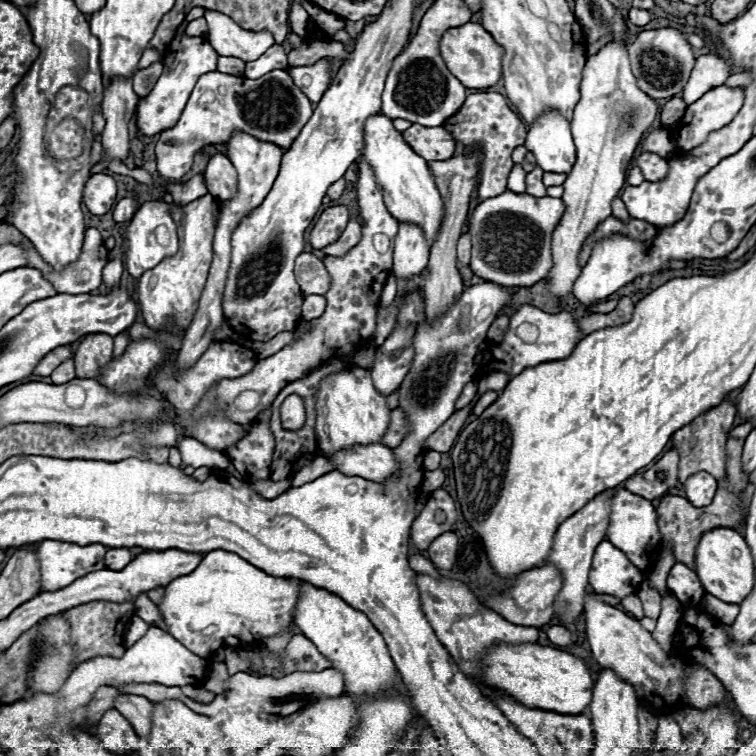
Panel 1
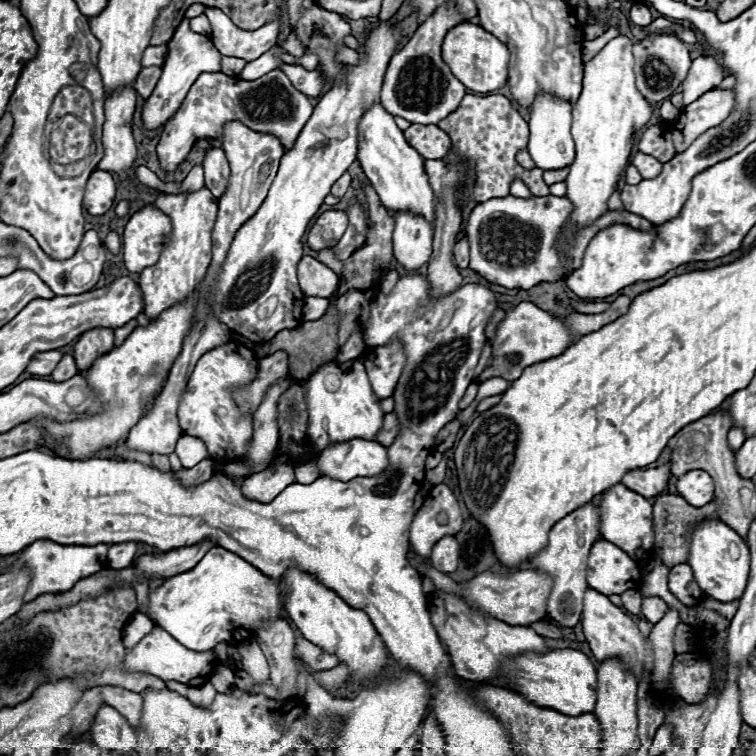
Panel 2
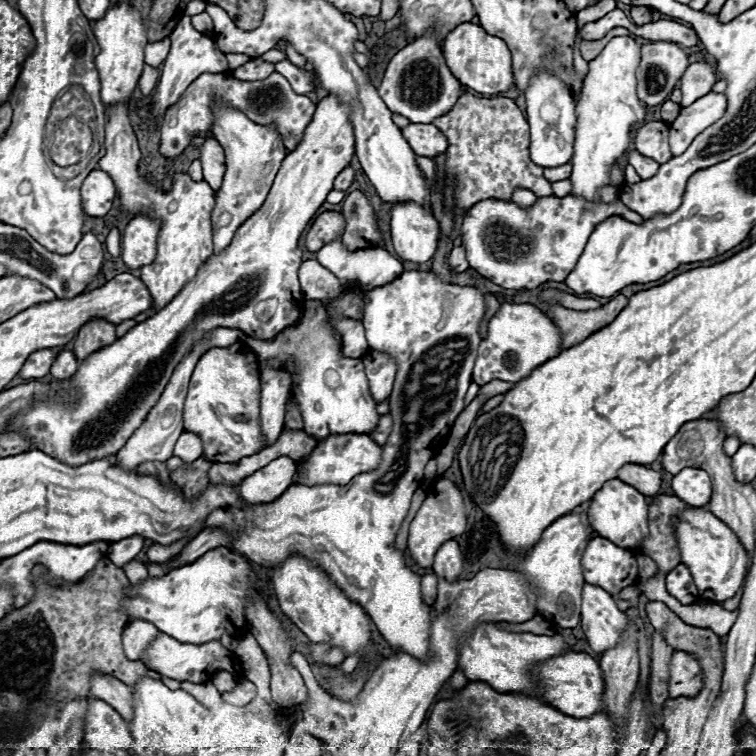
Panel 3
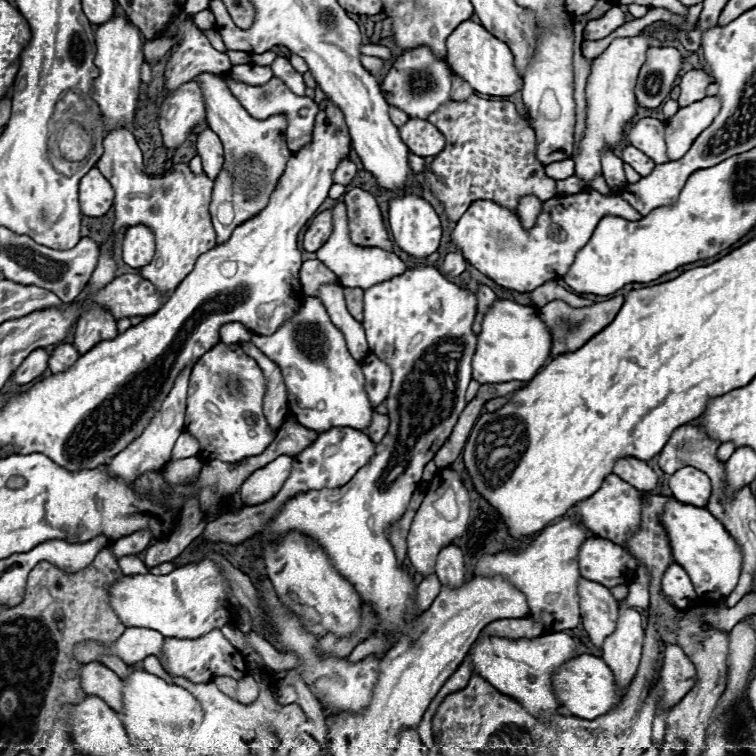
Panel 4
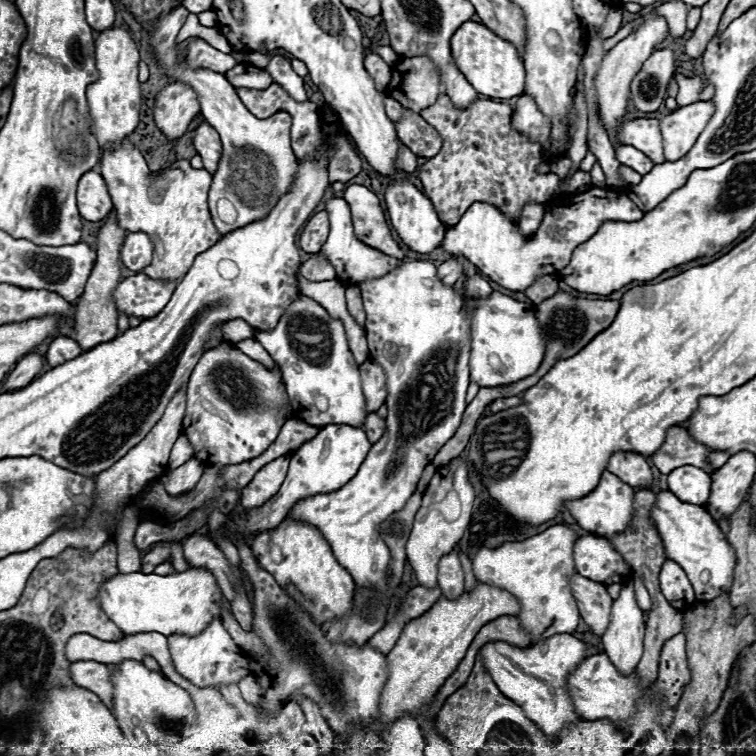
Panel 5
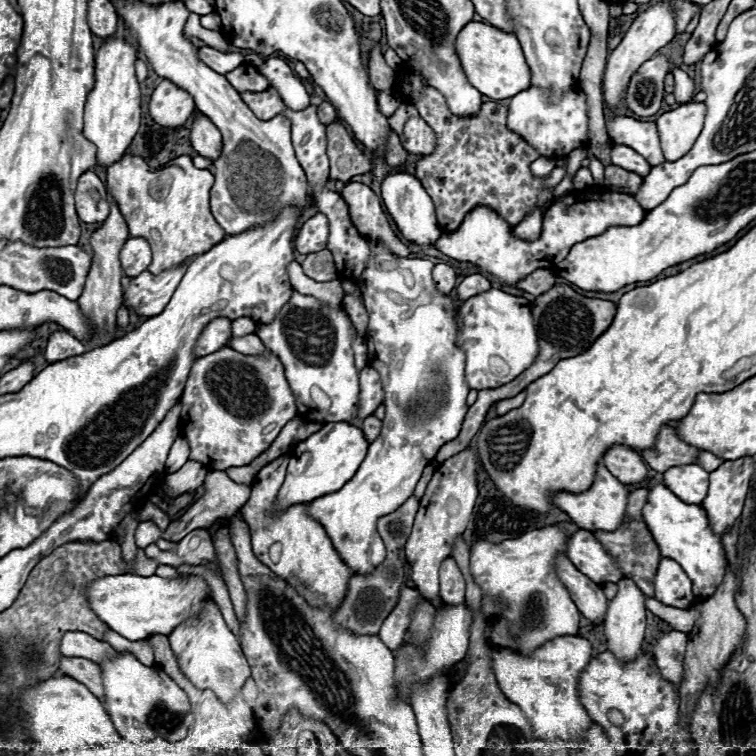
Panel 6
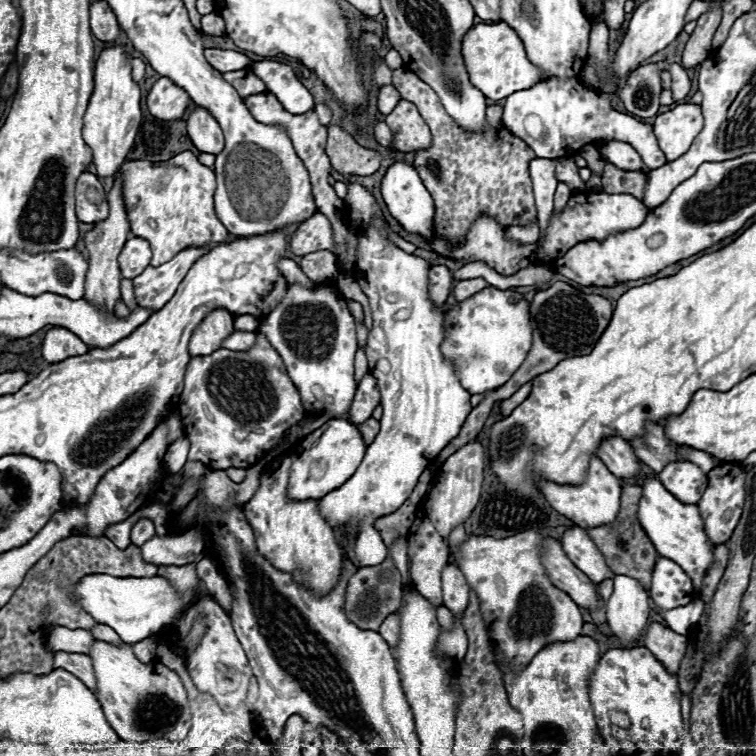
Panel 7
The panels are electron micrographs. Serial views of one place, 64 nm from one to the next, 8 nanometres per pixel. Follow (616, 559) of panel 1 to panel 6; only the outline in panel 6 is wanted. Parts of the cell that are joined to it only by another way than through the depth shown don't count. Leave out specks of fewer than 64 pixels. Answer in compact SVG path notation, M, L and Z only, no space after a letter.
M580 528L568 538L568 558L596 584L604 584L604 580L618 582L622 578L622 572L612 556L608 556L602 544L588 530Z

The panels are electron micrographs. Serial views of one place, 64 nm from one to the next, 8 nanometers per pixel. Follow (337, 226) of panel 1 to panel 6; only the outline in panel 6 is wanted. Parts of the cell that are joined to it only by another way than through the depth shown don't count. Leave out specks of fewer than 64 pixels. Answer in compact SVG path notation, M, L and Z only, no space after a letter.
M316 214L310 220L302 224L302 228L296 234L294 248L300 254L312 254L324 250L328 244L328 220L324 214Z

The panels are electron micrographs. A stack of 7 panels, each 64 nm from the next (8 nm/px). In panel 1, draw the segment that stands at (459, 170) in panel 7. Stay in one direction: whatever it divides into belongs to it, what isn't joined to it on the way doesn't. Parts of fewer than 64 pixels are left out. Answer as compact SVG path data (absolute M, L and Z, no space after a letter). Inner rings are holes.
M476 92L476 94L466 96L466 102L462 104L460 112L456 112L456 116L450 116L444 122L444 128L466 150L478 152L482 156L480 182L478 182L478 196L482 200L500 196L504 190L507 190L508 174L514 168L512 152L518 146L524 145L528 130L526 130L526 124L522 122L522 118L514 110L510 110L508 100L502 94ZM532 170L526 174L526 192L532 196L546 196L546 186L542 182L543 170Z

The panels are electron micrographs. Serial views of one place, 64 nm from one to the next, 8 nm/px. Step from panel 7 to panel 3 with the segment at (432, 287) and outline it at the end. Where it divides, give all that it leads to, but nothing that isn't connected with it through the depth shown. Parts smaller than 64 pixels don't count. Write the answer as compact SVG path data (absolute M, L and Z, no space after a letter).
M456 246L452 248L452 252L448 254L448 266L458 274L458 272L464 272L468 268L468 260L466 260L466 252L464 252L464 246Z

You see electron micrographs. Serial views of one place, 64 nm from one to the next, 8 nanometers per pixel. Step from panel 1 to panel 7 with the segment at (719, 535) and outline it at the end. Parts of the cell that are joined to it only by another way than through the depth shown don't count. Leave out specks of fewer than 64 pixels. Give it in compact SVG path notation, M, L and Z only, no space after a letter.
M646 476L642 482L642 498L638 502L636 516L638 516L640 526L652 540L654 548L658 550L658 554L680 564L686 570L686 574L692 578L694 588L698 590L702 584L704 572L714 562L714 546L708 544L708 538L704 534L704 524L702 524L698 506L682 504L662 486L662 482L658 478Z

